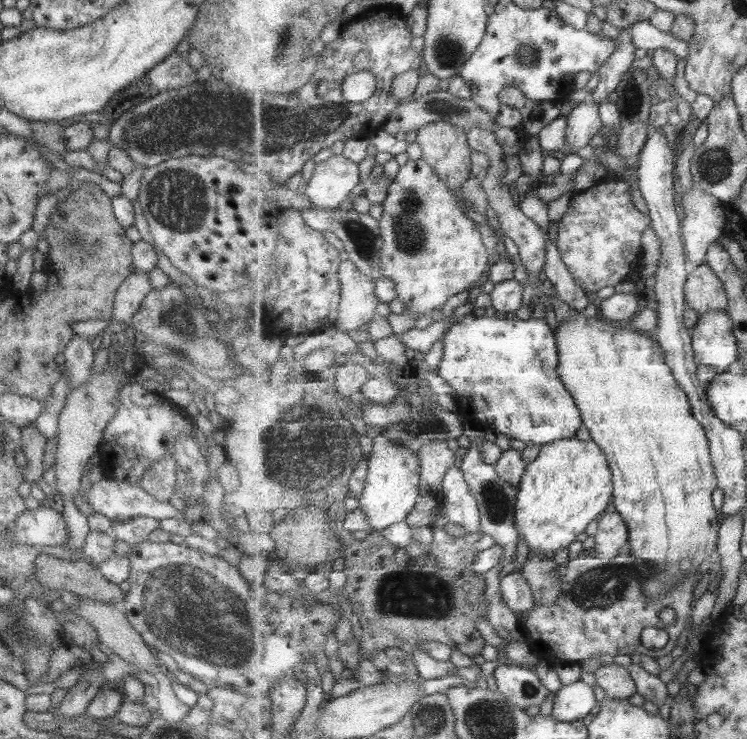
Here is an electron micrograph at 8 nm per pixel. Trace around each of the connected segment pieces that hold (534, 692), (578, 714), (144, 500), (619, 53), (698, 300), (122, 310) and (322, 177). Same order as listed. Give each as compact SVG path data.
M502 664L495 669L493 676L505 700L524 709L529 706L539 707L550 691L540 675L535 670L530 670L529 666Z
M579 678L558 690L551 714L561 722L575 722L583 720L595 706L595 685Z
M104 476L80 495L85 503L90 504L94 512L103 514L111 523L121 522L135 516L147 516L161 520L178 518L179 510L167 502L155 500L138 484L125 481L117 482Z
M632 28L624 29L615 41L618 43L617 50L597 72L598 85L592 90L589 97L590 102L599 106L606 102L611 92L616 92L623 75L635 62L637 45L633 42Z
M706 262L690 268L685 286L688 308L695 310L700 316L709 312L728 312L729 298L725 284Z
M138 270L129 273L117 287L110 321L131 326L133 314L152 289L147 273Z
M332 155L315 166L315 171L304 191L310 206L339 209L359 184L359 164L345 155Z

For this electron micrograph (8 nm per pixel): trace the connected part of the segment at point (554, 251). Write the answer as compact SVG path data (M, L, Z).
M548 240L547 250L546 265L544 266L546 277L563 302L577 312L583 312L591 304L588 293L576 284L575 277L564 263L557 244Z

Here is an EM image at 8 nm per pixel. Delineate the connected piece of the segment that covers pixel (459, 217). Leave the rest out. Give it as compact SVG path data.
M425 159L408 160L389 184L388 195L380 200L383 215L380 220L384 250L382 250L383 277L395 283L397 299L405 304L405 312L416 320L421 315L431 316L433 310L441 310L445 302L463 291L471 292L471 284L490 268L489 256L477 223L461 208L459 196L441 180L439 173Z

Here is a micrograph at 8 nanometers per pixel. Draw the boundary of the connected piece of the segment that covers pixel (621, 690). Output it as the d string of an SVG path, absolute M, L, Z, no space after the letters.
M616 663L601 666L594 676L596 684L604 690L606 699L625 701L638 692L628 667Z

